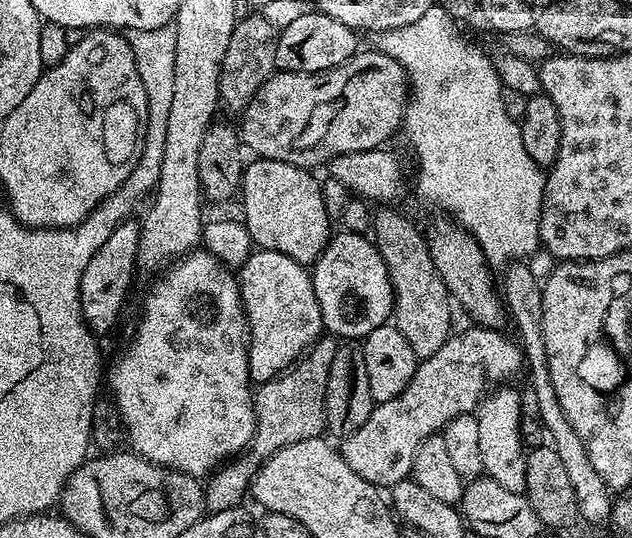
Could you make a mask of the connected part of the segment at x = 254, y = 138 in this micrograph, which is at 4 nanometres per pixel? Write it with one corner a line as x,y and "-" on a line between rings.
377,48
371,50
363,49
361,52
348,59
344,64
340,64
331,70
325,70
319,74
305,74
304,72
288,72
287,70
278,70
269,80
256,92
256,96
247,104
245,110
241,111
240,118
240,138
244,143
247,151
251,150
251,155
260,158
271,158
272,160
280,160
287,162
293,166
301,166
303,170
313,171
314,166
325,167
334,157
338,157
344,153
364,152
365,150
376,150
385,147
390,137
394,133
399,133
400,127
403,125
406,116
406,107
408,105
408,83
406,81
406,73
404,68
396,61
392,60
392,56
382,53

